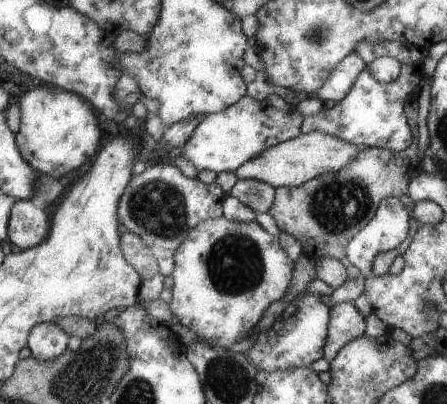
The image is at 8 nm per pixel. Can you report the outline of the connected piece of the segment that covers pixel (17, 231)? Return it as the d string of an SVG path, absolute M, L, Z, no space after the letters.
M16 201L11 210L6 240L21 250L31 249L47 238L51 225L48 214L36 201Z

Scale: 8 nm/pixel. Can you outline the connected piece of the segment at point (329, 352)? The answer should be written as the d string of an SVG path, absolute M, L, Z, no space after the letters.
M351 302L333 304L323 358L331 363L345 344L365 334L364 328L365 316Z

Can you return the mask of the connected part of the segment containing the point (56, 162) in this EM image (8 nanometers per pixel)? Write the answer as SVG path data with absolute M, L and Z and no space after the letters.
M38 86L20 98L19 107L21 125L15 133L15 141L20 154L33 169L64 177L84 169L94 160L100 146L100 120L90 101L81 94L59 87Z

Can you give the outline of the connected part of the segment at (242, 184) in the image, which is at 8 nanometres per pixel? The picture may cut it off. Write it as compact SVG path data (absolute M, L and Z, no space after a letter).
M238 179L228 194L252 208L254 212L262 213L272 206L276 189L275 186L256 179Z

